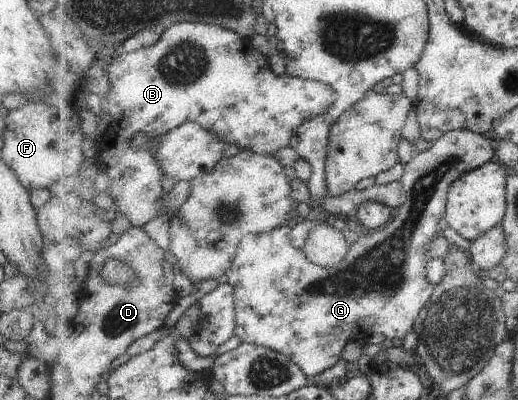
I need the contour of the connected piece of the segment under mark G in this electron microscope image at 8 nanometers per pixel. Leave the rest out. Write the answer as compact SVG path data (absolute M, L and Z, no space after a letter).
M454 130L446 132L433 146L425 151L418 153L410 163L405 164L405 172L399 179L406 192L406 201L404 205L401 205L394 214L394 218L388 227L384 227L380 230L374 230L371 234L360 230L360 237L349 249L348 255L344 261L341 261L337 266L325 268L315 263L312 263L308 256L303 252L301 247L296 247L292 243L291 234L294 233L295 227L292 224L280 226L269 232L264 233L248 233L242 237L240 245L238 245L238 251L236 251L236 257L232 261L232 267L224 273L227 276L226 283L233 287L235 297L235 310L237 315L237 324L235 327L236 336L242 342L248 342L259 346L264 346L290 356L307 374L307 377L311 379L318 373L324 373L326 369L334 367L340 359L342 359L342 351L346 347L346 343L352 339L358 338L360 341L364 341L368 335L372 333L380 333L383 335L387 343L390 341L396 341L396 339L404 339L410 331L414 331L415 323L418 319L420 312L430 303L432 296L435 293L435 285L428 279L427 276L427 263L431 258L429 251L430 246L434 243L434 240L440 233L440 219L445 217L447 212L447 193L451 187L451 183L462 176L463 173L474 171L487 164L489 161L496 159L496 150L492 147L492 141L488 137L473 132L472 130Z

